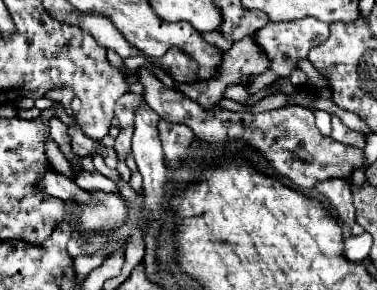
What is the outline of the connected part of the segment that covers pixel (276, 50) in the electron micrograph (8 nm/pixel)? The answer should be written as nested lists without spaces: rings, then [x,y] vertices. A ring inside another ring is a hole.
[[[315,17],[301,21],[269,21],[255,33],[257,43],[271,59],[271,69],[287,77],[301,57],[307,57],[313,45],[321,45],[329,37],[329,25]]]

